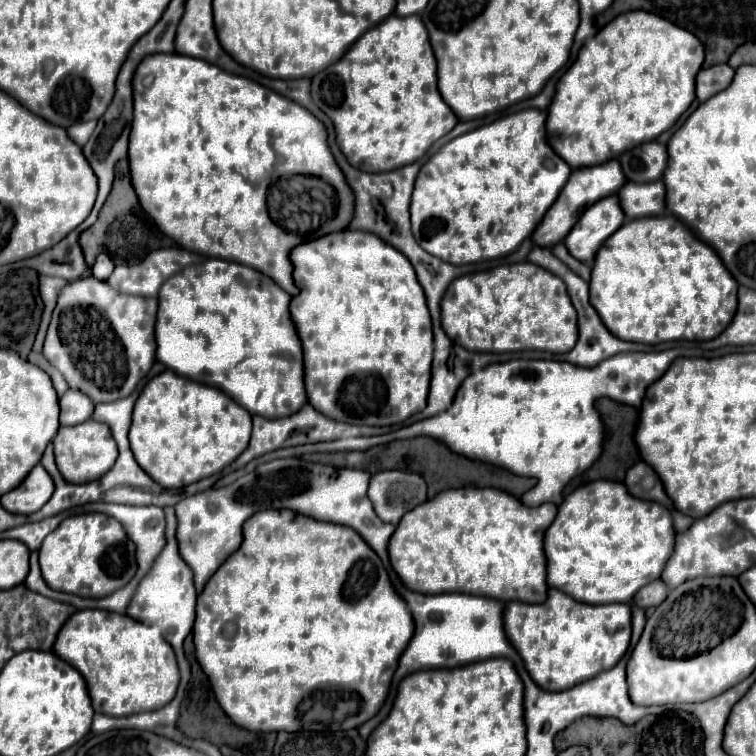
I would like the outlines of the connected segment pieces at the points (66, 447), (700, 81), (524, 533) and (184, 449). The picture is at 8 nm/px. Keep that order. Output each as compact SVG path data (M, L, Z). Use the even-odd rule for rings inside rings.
M87 420L77 426L59 428L57 436L53 438L53 452L55 452L55 462L61 476L73 484L93 482L101 478L113 468L117 460L117 444L109 432L109 426L95 420Z
M717 64L711 68L701 68L695 80L695 94L699 102L709 100L717 92L725 90L725 86L731 84L735 76L735 70L729 64Z
M455 488L443 490L435 498L427 500L419 508L405 512L389 538L387 552L389 562L401 582L421 594L445 594L465 592L485 596L501 602L525 602L541 604L547 596L545 582L545 556L543 556L543 532L549 528L557 514L553 504L541 504L535 508L523 506L515 496L495 488Z
M171 370L151 378L139 394L129 432L137 464L169 490L185 488L221 472L249 444L251 414L213 386L177 376Z

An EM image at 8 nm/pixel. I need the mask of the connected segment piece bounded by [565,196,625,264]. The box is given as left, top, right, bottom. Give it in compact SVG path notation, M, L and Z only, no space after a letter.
M607 196L589 206L581 220L573 226L565 238L565 246L573 258L591 264L597 248L625 222L625 214L617 204L617 196Z

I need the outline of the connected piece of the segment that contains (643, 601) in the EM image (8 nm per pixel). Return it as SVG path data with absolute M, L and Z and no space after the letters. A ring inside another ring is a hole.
M655 580L653 584L647 584L645 588L641 588L641 592L637 592L637 596L633 596L633 602L647 610L647 608L655 608L657 604L661 604L661 600L665 600L667 596L667 586L661 580Z

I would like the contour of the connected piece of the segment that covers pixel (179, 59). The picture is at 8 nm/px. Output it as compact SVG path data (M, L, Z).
M151 54L141 60L133 74L133 128L129 136L129 174L131 184L135 188L135 194L139 198L139 204L143 210L155 220L159 230L175 240L185 250L195 250L205 256L215 256L223 260L233 260L237 264L245 264L251 268L257 268L265 276L273 278L287 294L297 296L297 286L293 284L293 264L289 262L289 250L297 244L303 244L307 240L315 240L329 232L345 230L347 224L353 218L353 192L345 184L343 172L337 168L335 158L327 146L327 134L325 126L303 106L291 102L289 98L279 96L277 92L249 80L243 76L229 74L215 64L209 64L205 60L197 60L183 54Z

